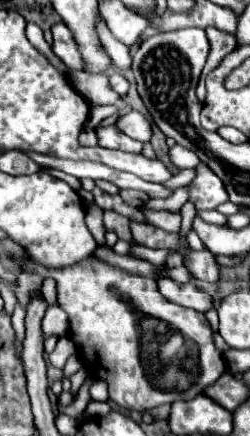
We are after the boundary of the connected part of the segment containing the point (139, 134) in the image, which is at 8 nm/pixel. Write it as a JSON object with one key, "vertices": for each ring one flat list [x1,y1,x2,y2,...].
{"vertices":[[136,110,120,116,114,124,118,130,126,132,130,138,134,140,140,140,140,142,148,142,150,136,152,136,152,128,150,128,150,122]]}

